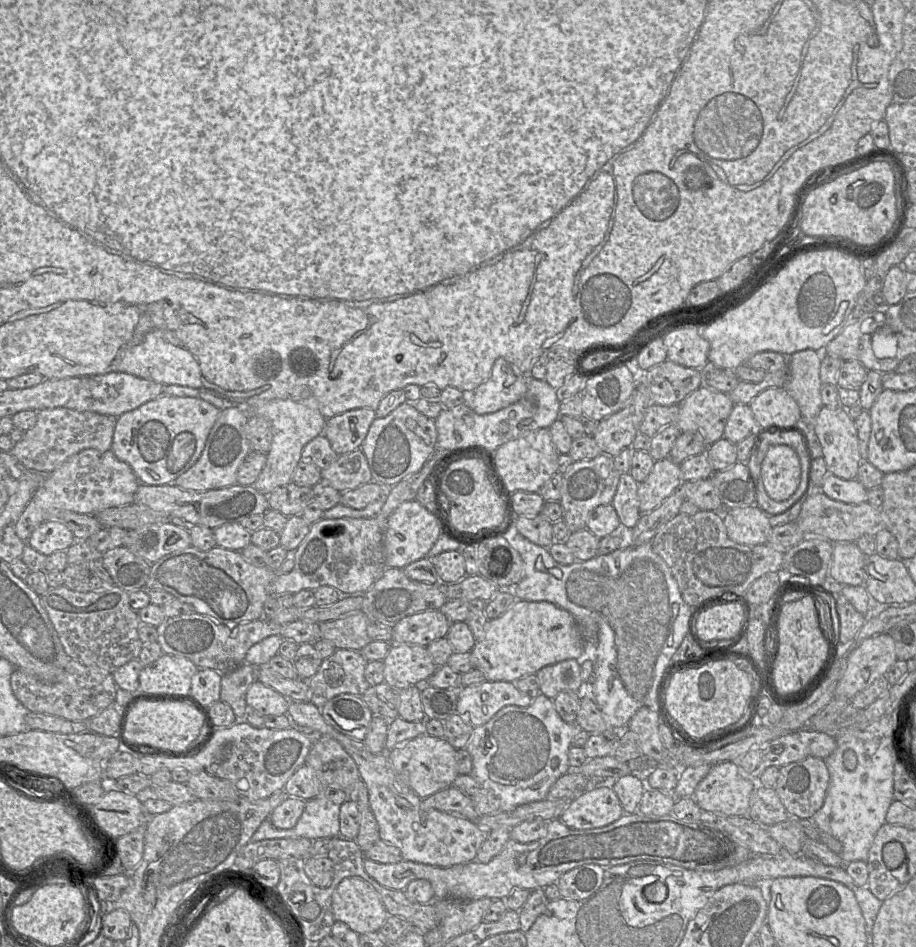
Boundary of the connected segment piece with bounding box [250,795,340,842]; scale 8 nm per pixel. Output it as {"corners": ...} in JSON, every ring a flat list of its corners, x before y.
{"corners":[[320,795,306,801,304,812,291,829,278,829,269,819,264,820,250,842,284,838,317,840,340,835,340,806]]}

